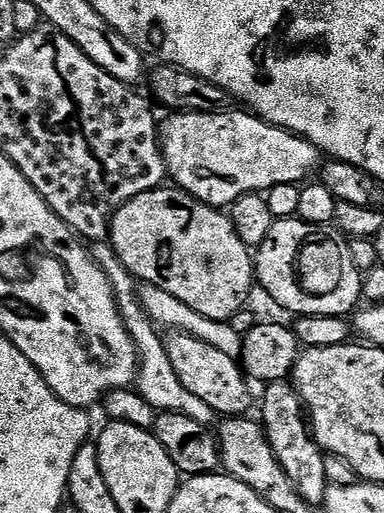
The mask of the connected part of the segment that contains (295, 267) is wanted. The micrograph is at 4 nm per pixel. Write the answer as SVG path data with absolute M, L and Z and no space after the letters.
M298 216L274 220L267 239L255 253L255 277L260 288L262 285L275 304L290 309L293 315L352 314L358 308L357 300L363 297L363 274L351 259L349 241L342 237L341 230L333 225L312 225Z

